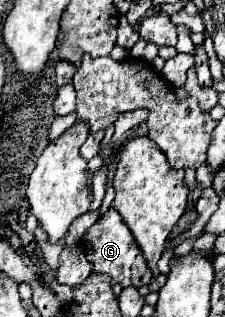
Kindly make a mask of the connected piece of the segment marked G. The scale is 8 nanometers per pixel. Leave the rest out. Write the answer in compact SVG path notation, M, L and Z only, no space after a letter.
M109 210L107 214L99 216L99 220L85 232L85 254L87 260L93 264L95 272L103 272L109 274L113 278L113 282L121 284L123 288L127 286L147 286L151 282L151 270L147 268L147 262L139 250L139 246L135 244L129 228L125 226L125 222L121 220L121 216L115 210Z

